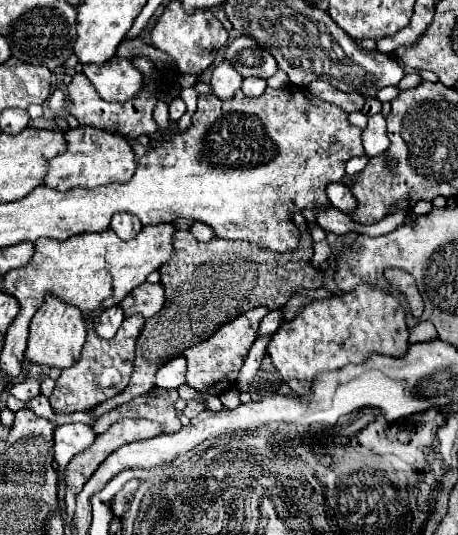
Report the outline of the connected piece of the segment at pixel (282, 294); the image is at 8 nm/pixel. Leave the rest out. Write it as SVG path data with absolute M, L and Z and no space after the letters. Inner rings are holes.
M297 213L293 215L293 223L297 225L301 237L297 249L291 253L261 251L255 243L217 237L209 243L201 243L189 231L177 231L173 239L175 253L159 269L167 301L155 317L145 321L145 327L137 339L137 357L131 381L123 393L115 395L107 403L101 403L89 413L101 417L103 413L151 391L155 387L155 373L163 363L181 355L187 347L209 339L215 329L229 323L229 319L235 319L237 315L259 305L279 309L295 291L319 289L323 285L323 273L311 265L313 239L309 235L307 221L301 213Z

